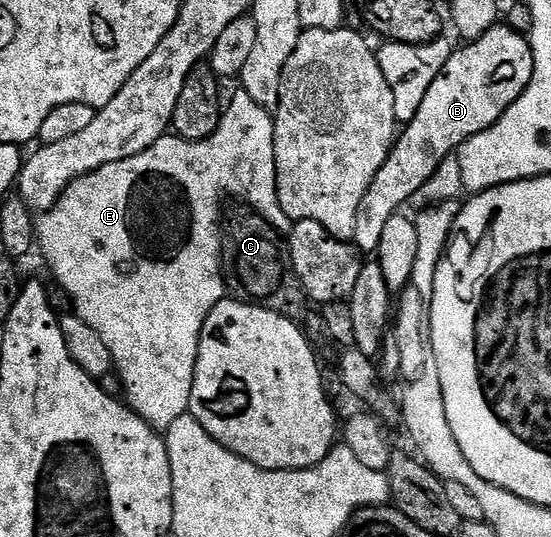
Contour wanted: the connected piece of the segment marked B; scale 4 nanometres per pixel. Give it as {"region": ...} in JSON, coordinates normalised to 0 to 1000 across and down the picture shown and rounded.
{"region":[[[918,43],[898,47],[897,54],[886,58],[886,65],[878,65],[869,76],[855,76],[837,88],[826,89],[813,117],[806,117],[799,140],[784,147],[784,162],[777,162],[777,177],[770,177],[770,192],[762,192],[762,207],[755,207],[748,223],[735,227],[733,238],[721,250],[697,311],[682,318],[682,333],[675,333],[675,348],[668,348],[668,363],[653,371],[639,454],[659,475],[668,471],[666,464],[686,466],[690,434],[697,430],[704,408],[711,408],[711,400],[731,387],[730,380],[735,384],[744,367],[755,363],[755,356],[762,356],[762,348],[770,348],[777,333],[784,333],[791,311],[799,311],[799,304],[806,304],[806,296],[819,291],[844,263],[857,259],[857,251],[871,251],[871,244],[893,236],[911,220],[915,207],[922,207],[922,199],[936,192],[936,184],[953,169],[966,147],[969,99],[962,93],[962,78]]]}

